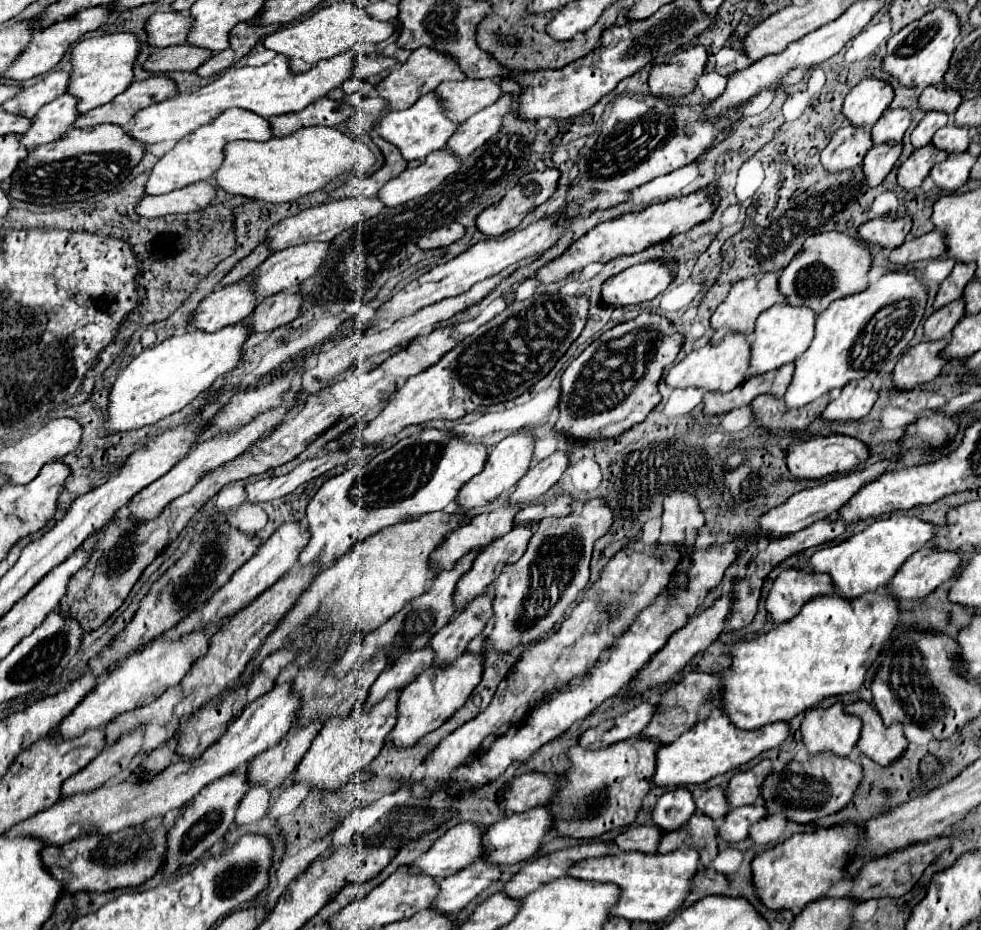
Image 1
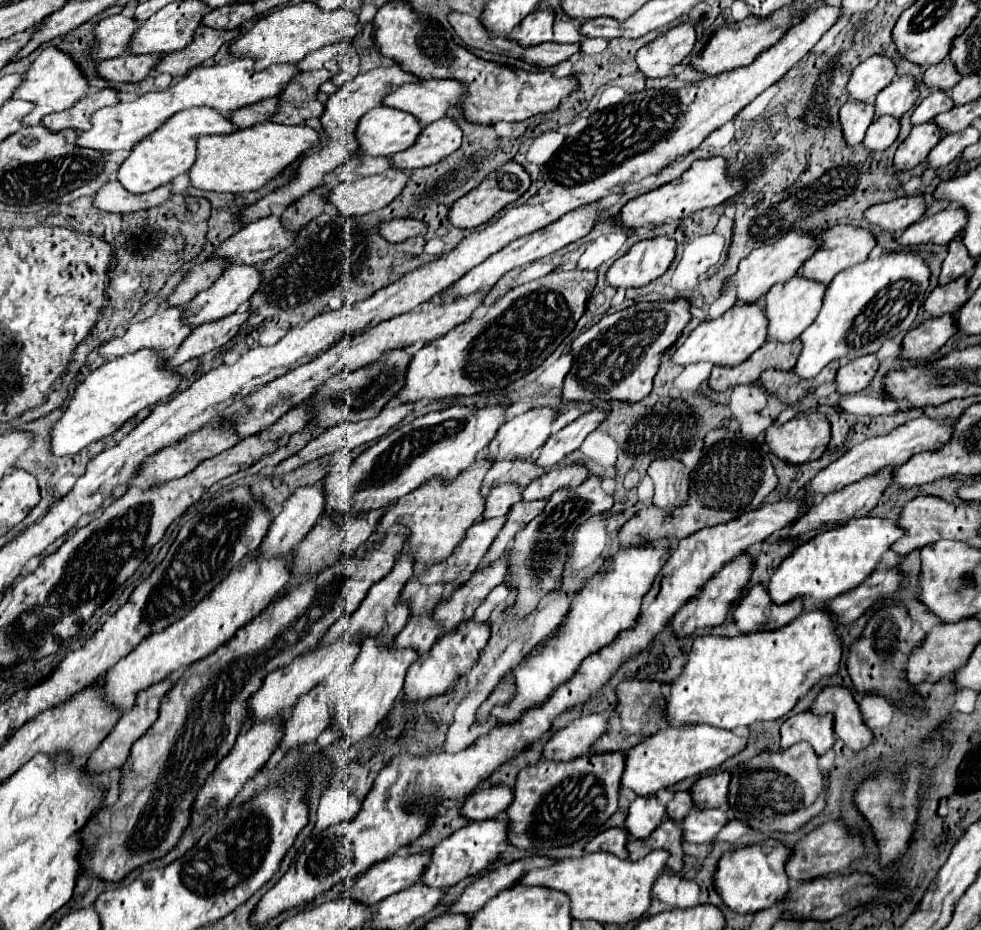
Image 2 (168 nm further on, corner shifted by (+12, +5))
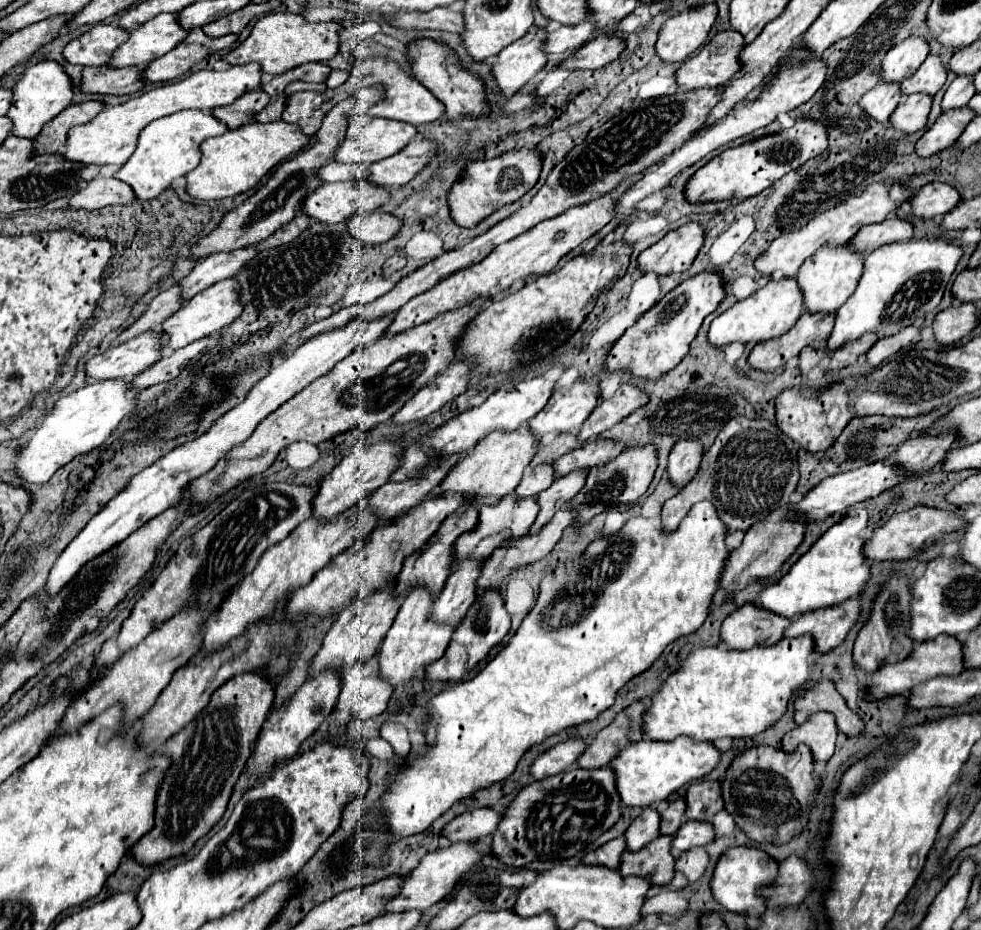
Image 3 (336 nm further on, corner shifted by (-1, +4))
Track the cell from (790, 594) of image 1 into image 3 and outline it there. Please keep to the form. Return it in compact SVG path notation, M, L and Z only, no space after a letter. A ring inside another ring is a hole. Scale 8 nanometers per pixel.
M746 603L722 623L722 639L730 649L752 649L754 645L768 647L784 637L790 623L792 619L782 619L782 615Z

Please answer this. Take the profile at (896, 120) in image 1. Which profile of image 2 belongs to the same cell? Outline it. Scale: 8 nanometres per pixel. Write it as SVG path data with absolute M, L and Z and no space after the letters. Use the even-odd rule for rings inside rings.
M911 74L905 76L897 76L889 86L885 86L875 102L875 116L895 116L901 118L915 102L917 102L917 78Z

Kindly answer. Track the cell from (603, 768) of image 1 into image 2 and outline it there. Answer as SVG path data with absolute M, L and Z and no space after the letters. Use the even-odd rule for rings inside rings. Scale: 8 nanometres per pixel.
M621 752L585 754L571 762L543 760L523 768L513 786L513 802L509 804L509 844L527 852L569 846L591 830L603 826L617 810L621 774L625 758Z

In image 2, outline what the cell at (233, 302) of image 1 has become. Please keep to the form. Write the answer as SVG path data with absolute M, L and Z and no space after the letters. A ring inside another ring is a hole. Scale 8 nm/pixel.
M183 306L161 308L153 316L131 324L123 338L111 338L103 346L99 346L99 356L109 362L113 358L133 354L143 348L159 352L177 348L191 332L191 328L181 322L181 310Z

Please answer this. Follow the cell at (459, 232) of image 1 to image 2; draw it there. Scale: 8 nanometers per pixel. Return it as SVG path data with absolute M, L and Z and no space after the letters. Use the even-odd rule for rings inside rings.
M397 218L397 220L387 220L379 224L379 234L387 240L387 242L403 242L405 238L423 234L427 228L421 220L413 220L413 218Z

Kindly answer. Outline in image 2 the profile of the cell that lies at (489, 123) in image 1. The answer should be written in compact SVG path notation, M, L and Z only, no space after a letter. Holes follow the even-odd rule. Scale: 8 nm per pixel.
M441 118L421 130L417 136L417 142L403 152L393 154L391 166L411 172L417 168L425 168L431 164L437 164L451 152L455 152L461 146L461 130L451 118Z

